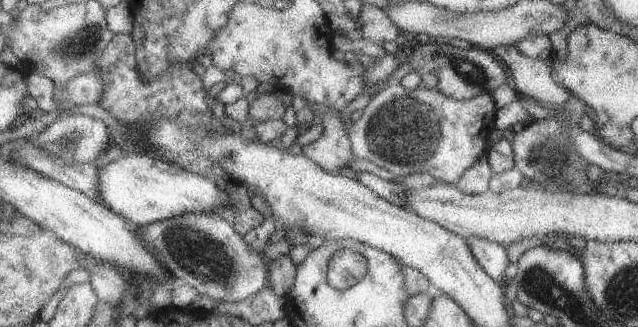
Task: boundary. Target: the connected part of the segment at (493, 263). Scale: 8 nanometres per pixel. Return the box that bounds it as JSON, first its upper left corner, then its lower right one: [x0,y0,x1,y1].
[468,236,509,281]

